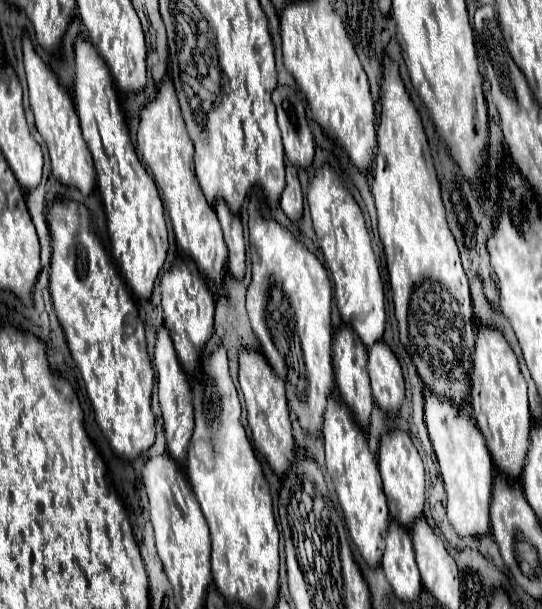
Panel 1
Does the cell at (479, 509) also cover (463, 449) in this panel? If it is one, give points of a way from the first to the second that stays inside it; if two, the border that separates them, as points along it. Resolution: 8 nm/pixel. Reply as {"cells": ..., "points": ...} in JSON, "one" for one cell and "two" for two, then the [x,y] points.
{"cells":"one","points":[[477,508]]}

